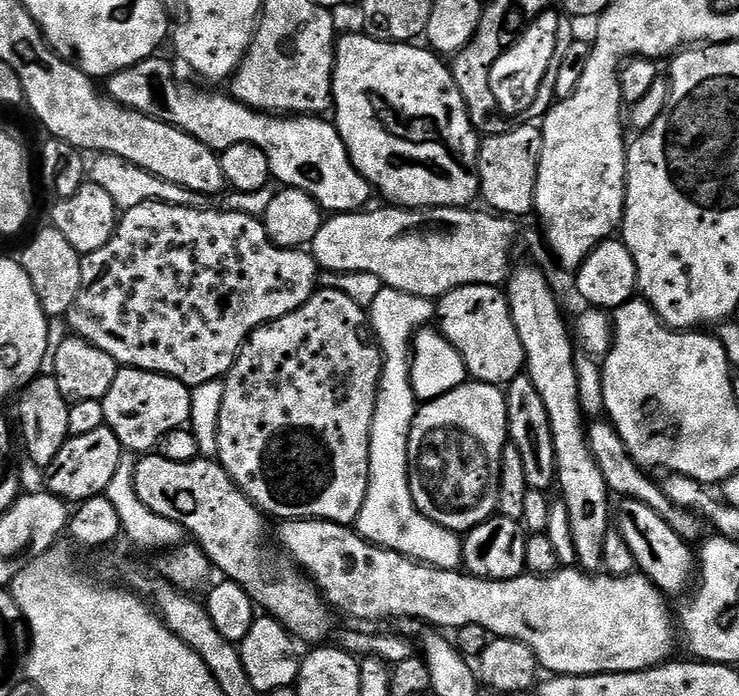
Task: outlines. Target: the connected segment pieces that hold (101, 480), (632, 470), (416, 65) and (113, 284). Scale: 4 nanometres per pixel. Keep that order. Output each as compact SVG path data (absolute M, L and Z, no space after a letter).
M107 426L94 430L91 434L69 436L62 450L58 452L58 458L54 458L54 462L46 470L47 491L65 502L79 502L103 496L114 478L114 470L118 470L120 459L125 454L125 449L120 447L118 438Z
M593 419L591 423L587 425L586 431L588 434L590 454L594 458L598 470L602 470L602 478L606 478L606 486L608 487L609 493L616 495L617 492L617 497L625 500L637 500L646 506L650 506L650 510L654 510L658 513L683 540L696 542L701 539L701 517L695 512L689 512L686 508L676 508L672 505L670 498L666 498L663 487L661 487L657 481L655 484L655 482L648 477L651 475L648 475L639 464L632 461L632 456L626 450L626 446L623 442L620 441L619 434L616 433L616 429L612 427L607 419Z
M357 34L357 36L341 35L336 43L336 65L332 71L332 103L334 105L334 123L340 132L344 145L348 147L348 153L352 164L366 178L377 193L385 196L389 205L409 210L423 210L425 208L468 208L471 200L474 201L480 195L480 175L476 172L476 163L480 157L481 137L472 127L472 119L468 113L466 102L458 90L458 86L452 77L452 69L437 53L427 47L417 46L415 43L391 44L389 40L375 40L373 36Z
M142 202L142 206L127 209L119 217L116 233L112 235L110 242L106 242L102 250L92 252L82 259L82 290L78 290L78 298L66 317L66 323L72 327L69 329L81 340L98 346L98 350L106 350L106 354L110 354L110 358L114 358L117 365L157 372L188 385L189 389L200 387L204 383L219 381L227 376L234 366L236 356L240 353L240 347L248 341L248 336L253 330L298 310L313 296L318 288L316 285L318 265L311 251L278 247L269 238L263 219L227 210L208 211L207 207L187 208L170 206L162 202Z

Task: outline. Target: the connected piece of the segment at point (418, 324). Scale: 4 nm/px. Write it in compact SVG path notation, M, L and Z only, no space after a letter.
M384 288L371 302L367 313L370 331L379 347L384 365L380 375L380 393L376 399L372 423L372 457L370 458L368 493L360 516L356 519L355 531L359 532L368 543L387 548L389 552L401 552L404 556L411 556L413 560L421 564L430 564L434 568L459 569L464 560L461 537L448 528L438 526L435 521L420 513L410 494L408 481L408 439L412 429L412 419L416 416L418 407L418 401L412 389L412 341L416 333L429 323L428 319L431 321L435 317L436 304L421 296L411 296L405 292L395 292L392 288Z

